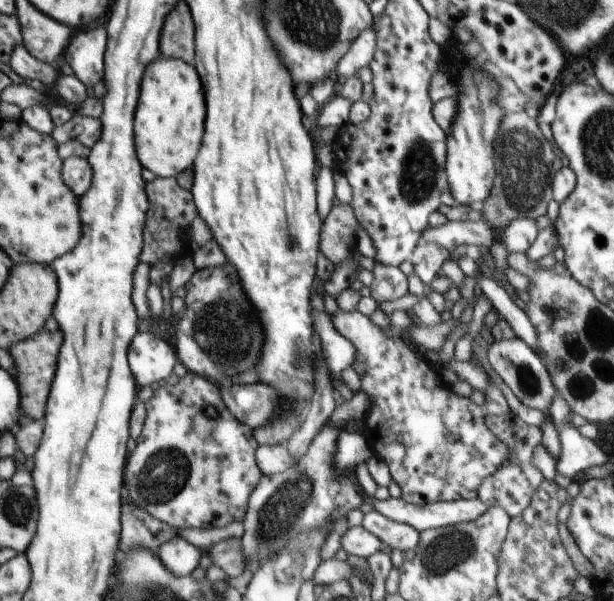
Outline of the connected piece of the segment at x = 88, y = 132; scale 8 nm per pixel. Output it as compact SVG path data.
M75 111L64 125L54 127L51 135L58 146L68 141L80 141L91 149L100 140L103 131L101 118L87 117Z

